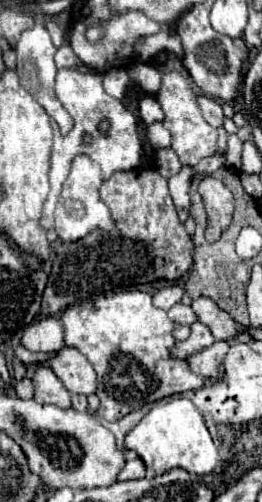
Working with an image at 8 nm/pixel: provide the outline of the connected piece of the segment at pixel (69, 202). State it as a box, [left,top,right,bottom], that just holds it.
[55,156,115,242]

